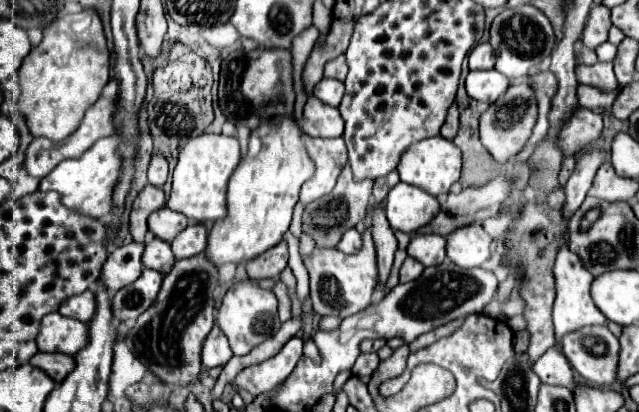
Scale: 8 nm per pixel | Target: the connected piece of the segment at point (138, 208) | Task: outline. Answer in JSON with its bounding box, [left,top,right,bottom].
[130,184,166,242]

